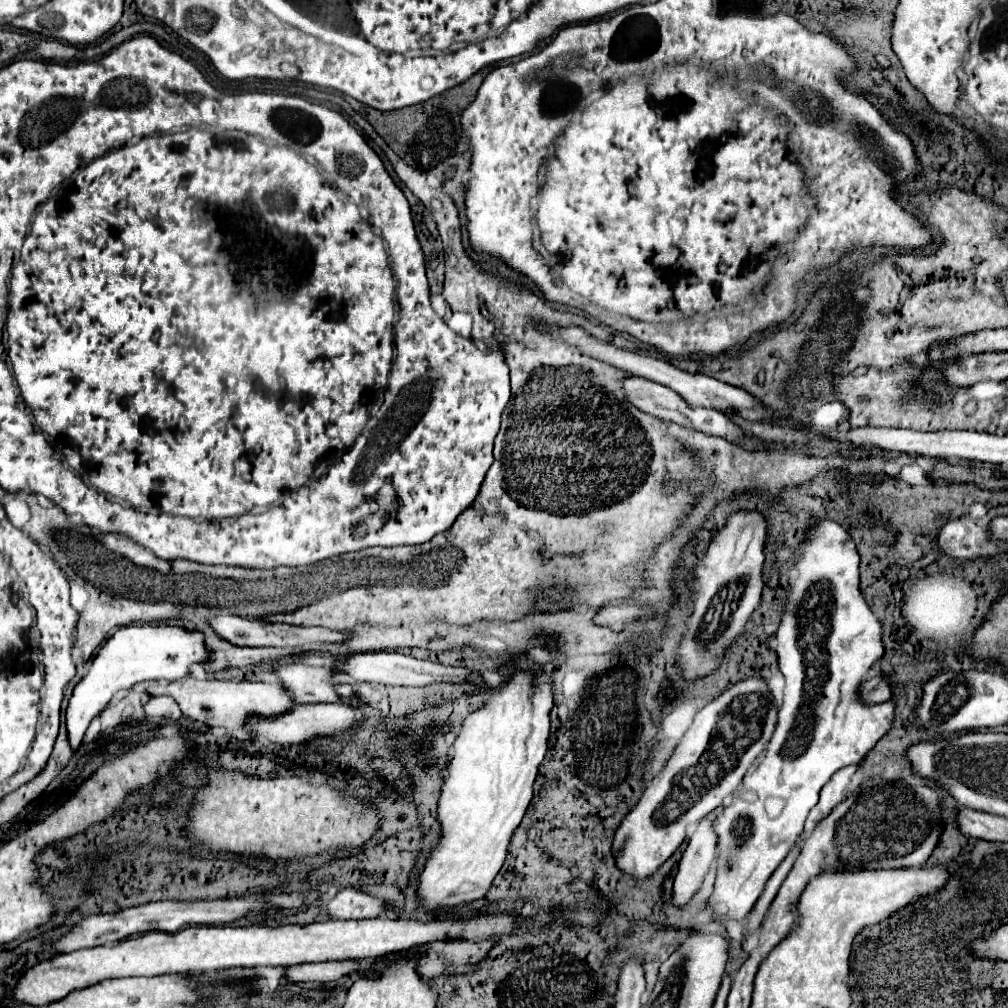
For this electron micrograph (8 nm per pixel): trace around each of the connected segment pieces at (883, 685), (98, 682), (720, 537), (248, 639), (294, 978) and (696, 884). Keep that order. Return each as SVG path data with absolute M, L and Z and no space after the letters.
M880 676L864 680L864 684L860 686L860 698L866 704L880 704L880 702L890 700L890 696L892 696L892 690L890 690L888 682Z
M144 624L144 626L124 626L114 632L114 636L100 648L98 656L94 658L88 674L80 680L74 688L66 710L66 728L70 748L76 752L84 732L88 730L92 718L96 718L110 702L110 698L118 690L132 688L138 682L148 680L180 680L190 674L190 666L210 662L212 652L206 646L202 632L192 632L182 626L168 626L168 624Z
M738 512L732 514L726 528L718 530L712 538L706 556L696 566L694 578L694 610L688 620L686 636L678 648L678 660L684 668L684 678L694 680L698 676L706 676L716 670L720 664L718 660L726 652L726 646L732 644L742 632L748 630L748 618L760 604L762 594L762 564L764 564L764 540L766 540L766 520L758 512Z
M216 616L210 618L210 628L216 630L222 638L230 640L236 646L274 646L274 648L296 648L304 646L308 642L324 642L324 644L340 644L350 638L348 630L330 630L322 626L292 626L292 624L274 624L274 622L264 622L264 620L248 620L240 616Z
M334 960L334 962L310 962L298 966L286 966L284 976L288 982L334 982L350 976L364 966L356 960Z
M718 810L710 812L706 818L700 820L680 860L678 874L674 878L674 898L672 898L672 904L678 908L684 906L694 896L694 892L702 886L710 862L714 860L714 850L718 844L718 836L714 832L716 816Z

